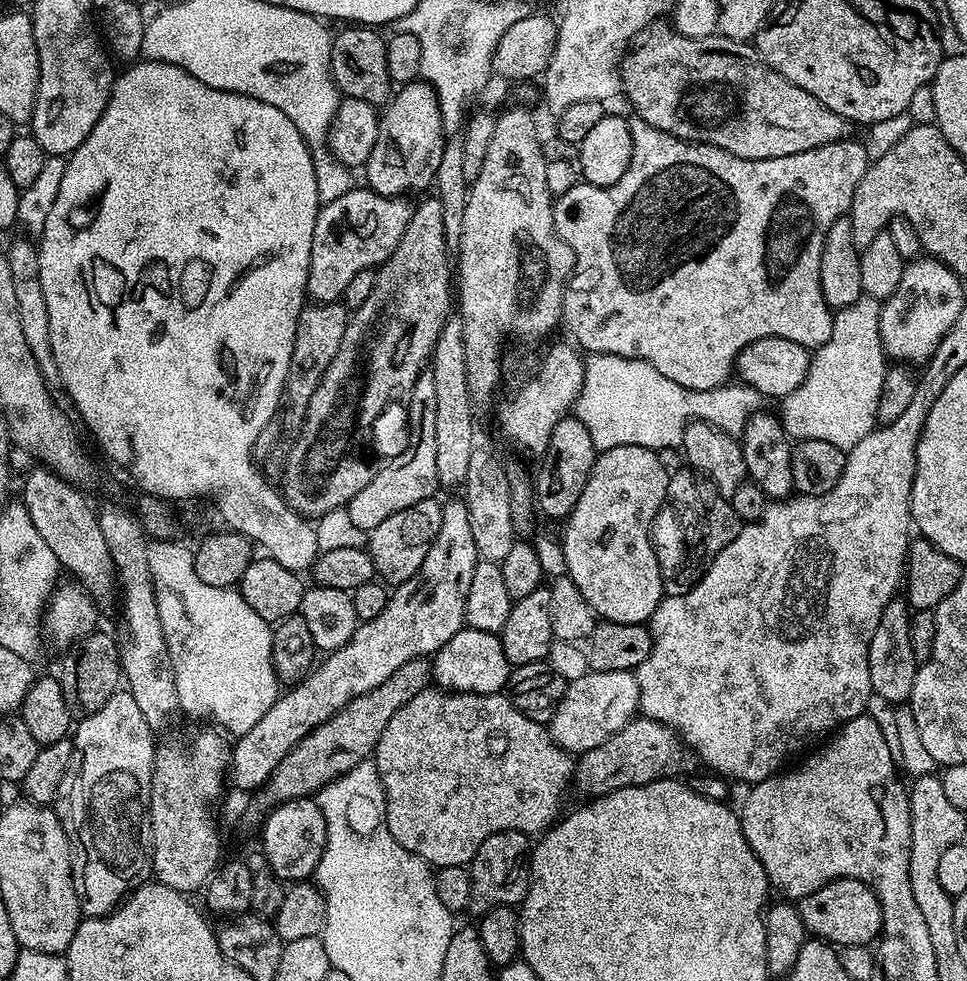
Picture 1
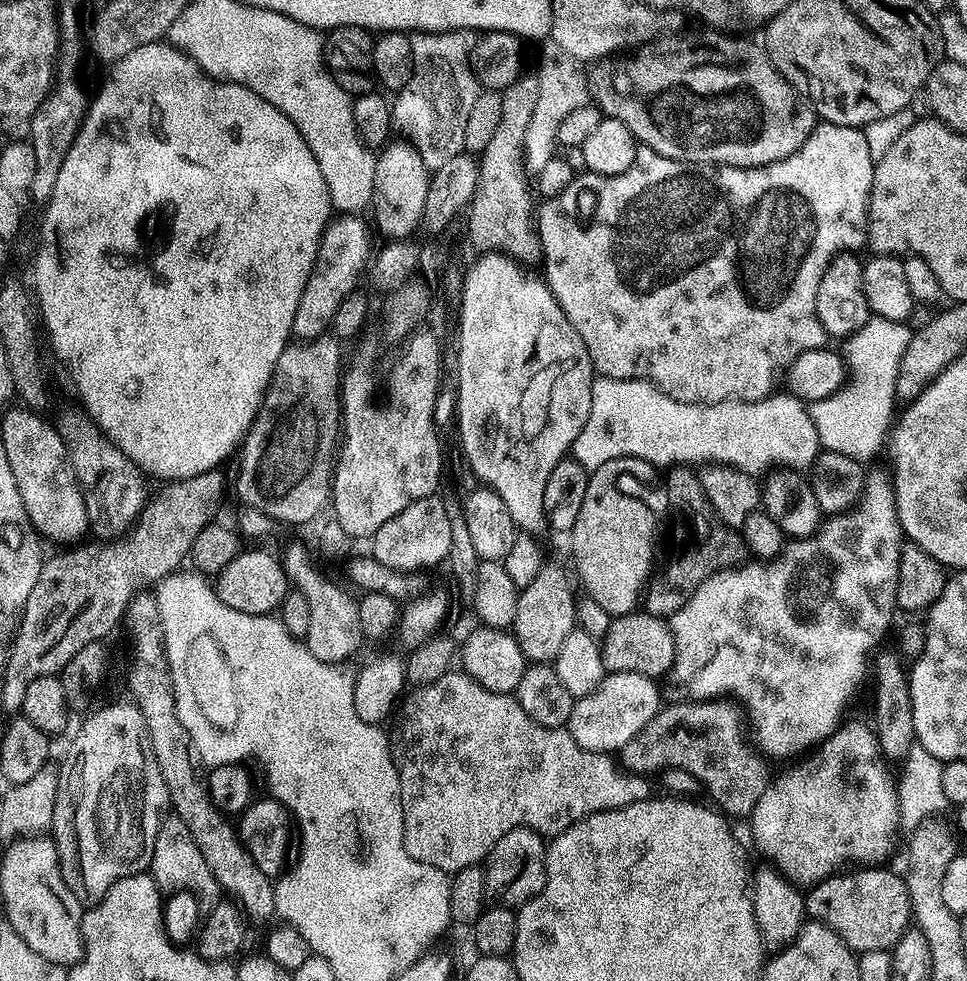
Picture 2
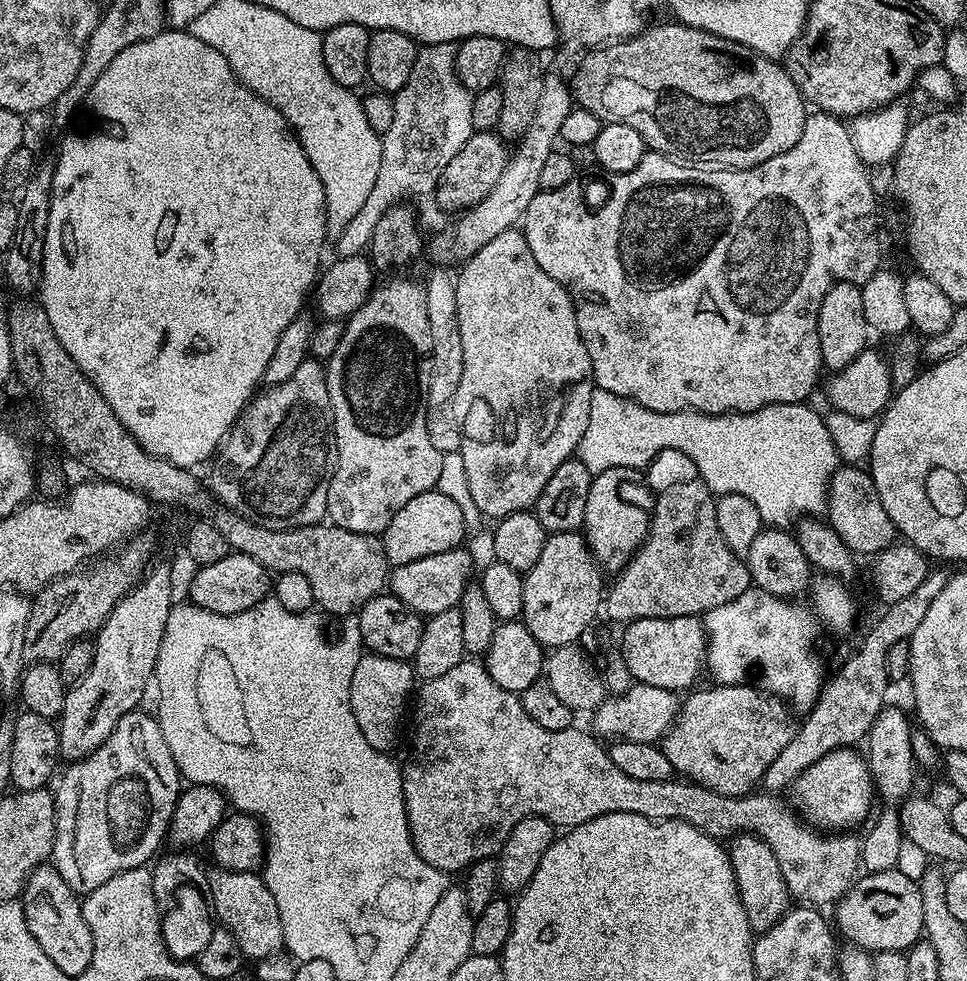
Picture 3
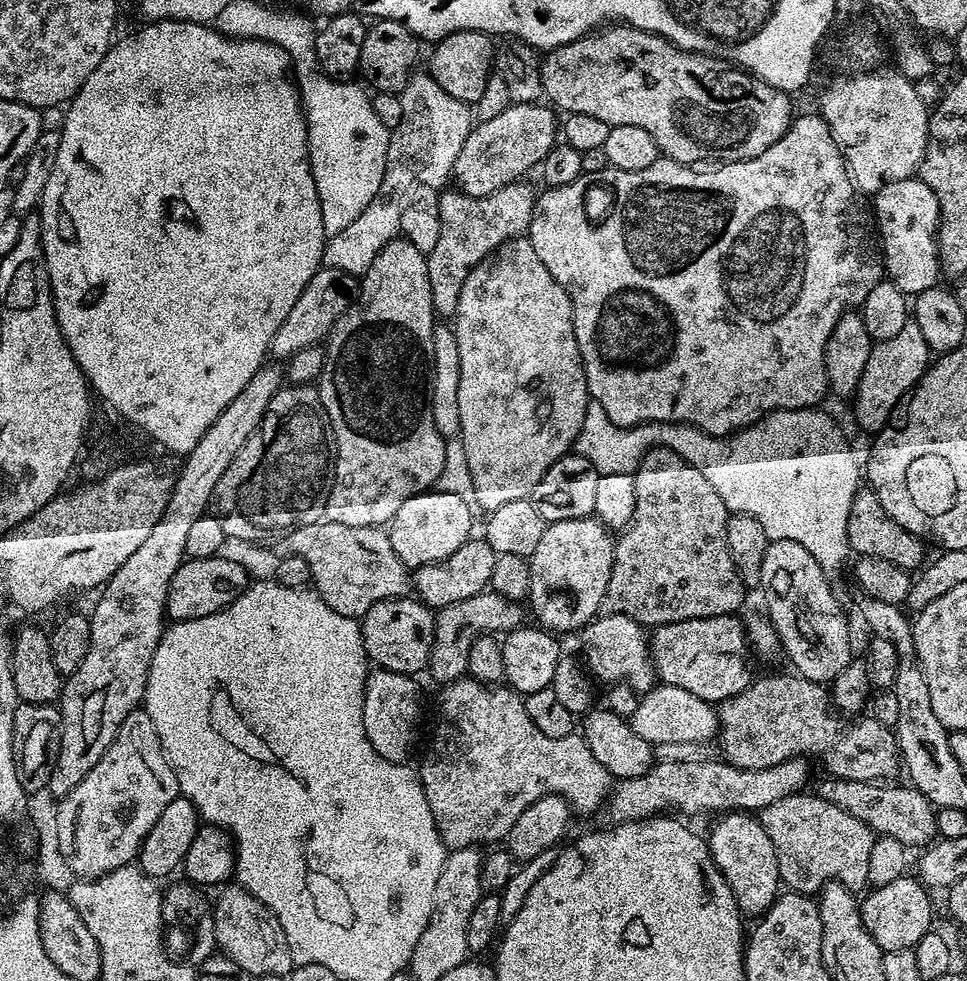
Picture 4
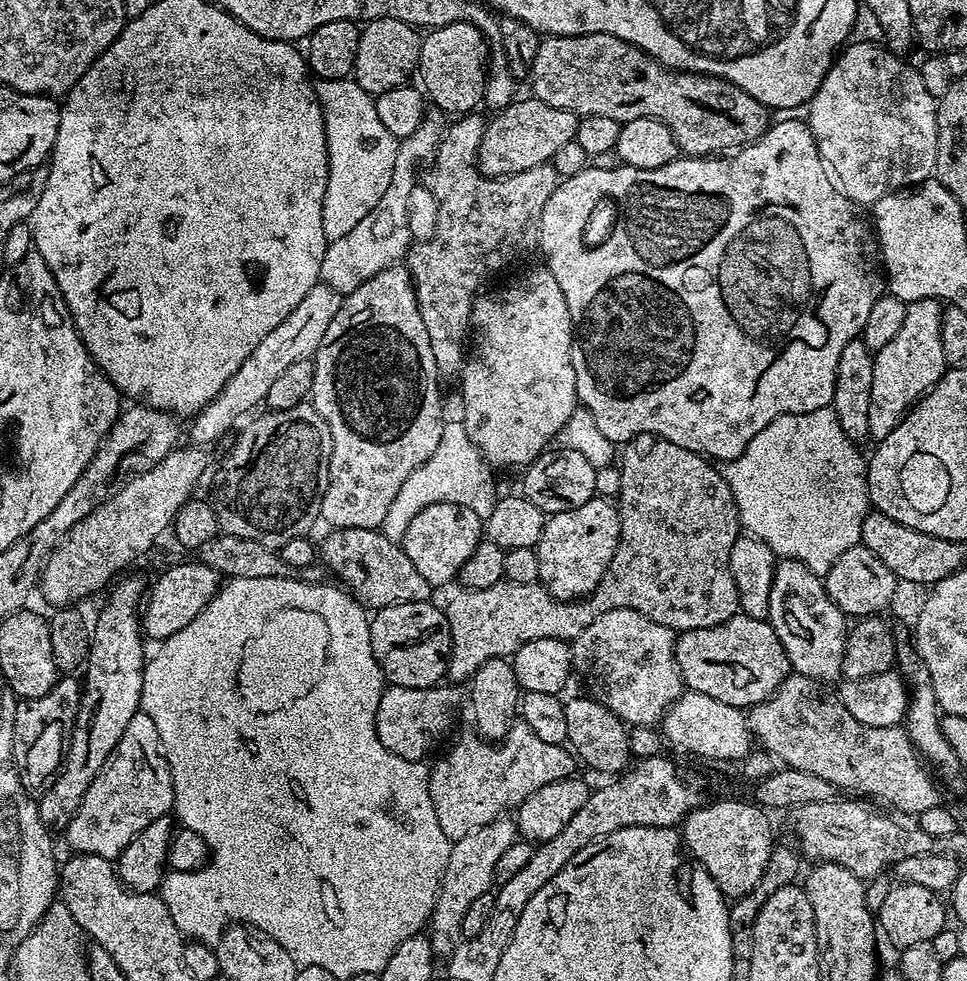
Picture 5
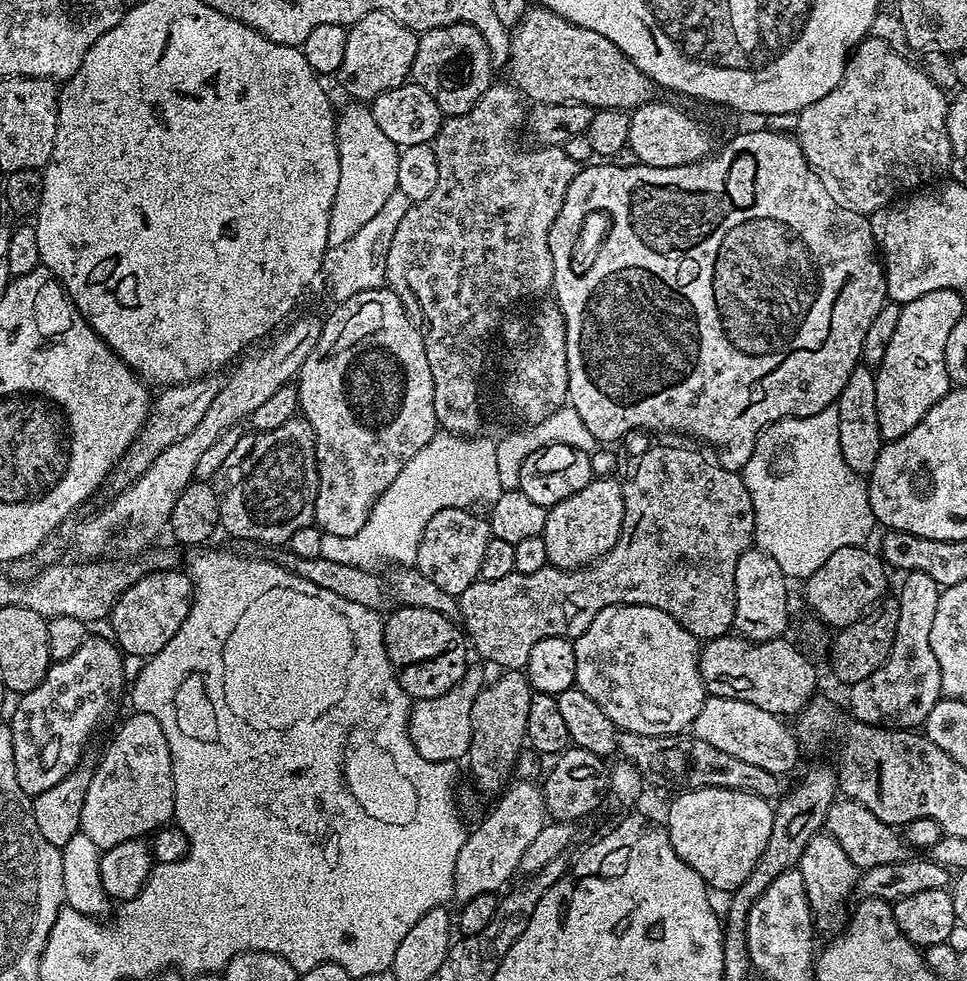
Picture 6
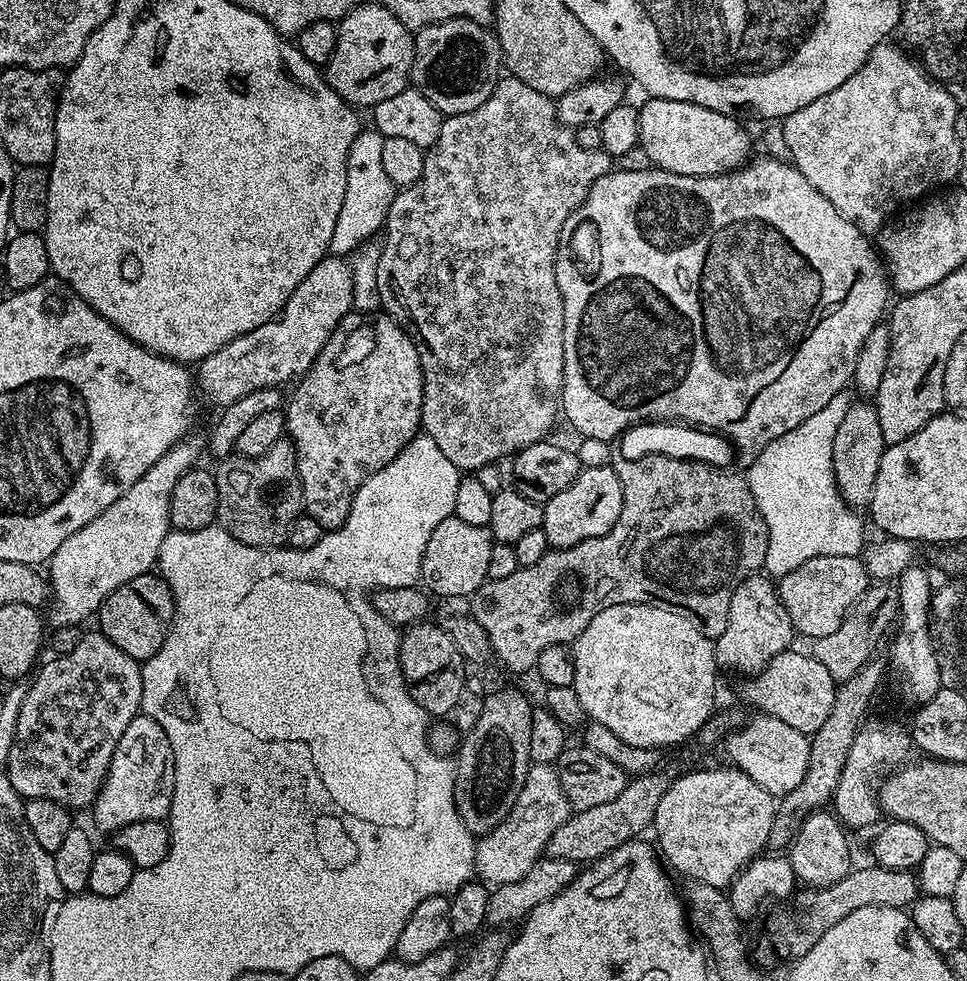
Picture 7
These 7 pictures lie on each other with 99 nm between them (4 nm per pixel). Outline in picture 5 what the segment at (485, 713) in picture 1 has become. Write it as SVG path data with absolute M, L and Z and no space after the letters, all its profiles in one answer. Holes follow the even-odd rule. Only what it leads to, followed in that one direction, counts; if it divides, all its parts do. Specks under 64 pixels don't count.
M522 722L513 723L499 742L489 742L479 734L471 735L462 737L436 765L433 763L428 777L430 798L434 802L438 822L453 842L507 813L504 812L507 808L519 809L521 802L530 798L534 790L542 790L542 786L550 786L550 782L555 780L569 779L575 773L572 771L578 768L577 757L564 744L542 742L542 738ZM837 798L830 802L814 802L795 809L793 816L796 817L792 820L792 828L796 831L797 842L795 841L795 843L798 845L800 856L805 861L812 860L808 862L846 866L846 870L850 870L850 874L854 874L859 880L867 882L876 876L887 873L889 869L898 862L902 862L903 859L933 854L937 851L938 842L919 826L899 824L898 821L891 820L888 816L882 816L870 808L873 807L854 798Z

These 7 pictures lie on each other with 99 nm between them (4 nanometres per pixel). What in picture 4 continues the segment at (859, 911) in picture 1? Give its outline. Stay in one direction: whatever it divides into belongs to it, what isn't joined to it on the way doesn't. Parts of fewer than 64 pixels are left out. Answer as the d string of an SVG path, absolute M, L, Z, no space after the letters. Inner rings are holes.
M905 874L894 882L886 882L886 886L872 888L863 897L860 905L862 922L884 953L915 948L916 943L933 927L932 900L928 893L929 889L919 879L911 880L911 875Z

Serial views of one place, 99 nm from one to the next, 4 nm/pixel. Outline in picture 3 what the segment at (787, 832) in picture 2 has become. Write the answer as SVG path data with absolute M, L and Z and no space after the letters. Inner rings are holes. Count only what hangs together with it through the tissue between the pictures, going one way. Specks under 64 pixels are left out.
M855 747L839 748L830 754L826 754L814 762L814 766L810 766L810 770L806 770L799 776L795 782L790 785L790 800L793 805L813 825L819 826L824 830L852 830L855 824L860 824L864 819L869 819L868 811L872 808L872 800L874 801L874 785L872 782L872 774L868 771L868 762L863 755L856 753Z

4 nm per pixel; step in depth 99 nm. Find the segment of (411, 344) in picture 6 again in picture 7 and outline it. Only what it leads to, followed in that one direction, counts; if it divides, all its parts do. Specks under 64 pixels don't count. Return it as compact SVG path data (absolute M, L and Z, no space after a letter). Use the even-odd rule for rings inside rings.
M376 320L372 325L364 324L356 328L347 336L344 330L337 330L328 339L328 345L318 354L312 363L312 368L301 376L296 388L292 392L292 401L286 404L286 436L296 450L296 465L304 491L304 512L314 518L325 530L341 528L352 509L352 500L356 491L365 484L378 470L382 470L393 458L405 448L410 441L421 431L420 419L422 418L422 394L424 393L424 375L420 365L420 349L417 341L411 335L407 336L392 320Z

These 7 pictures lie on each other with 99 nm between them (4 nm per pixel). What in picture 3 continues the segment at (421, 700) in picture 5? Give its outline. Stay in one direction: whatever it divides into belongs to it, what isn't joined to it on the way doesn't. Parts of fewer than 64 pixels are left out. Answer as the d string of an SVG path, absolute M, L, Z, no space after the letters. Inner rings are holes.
M369 652L361 655L351 679L350 702L355 722L358 723L363 738L370 743L370 746L383 752L390 750L388 748L398 734L403 716L405 719L415 686L416 675L409 661L386 658Z

